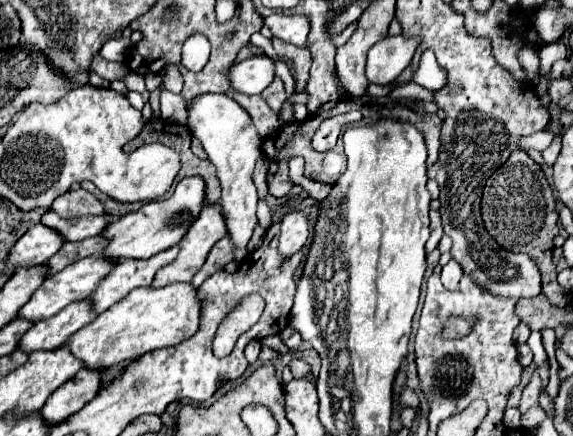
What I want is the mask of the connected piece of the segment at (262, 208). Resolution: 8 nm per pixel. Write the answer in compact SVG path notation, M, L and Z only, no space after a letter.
M265 199L258 201L256 214L261 227L267 230L272 224L272 215Z

